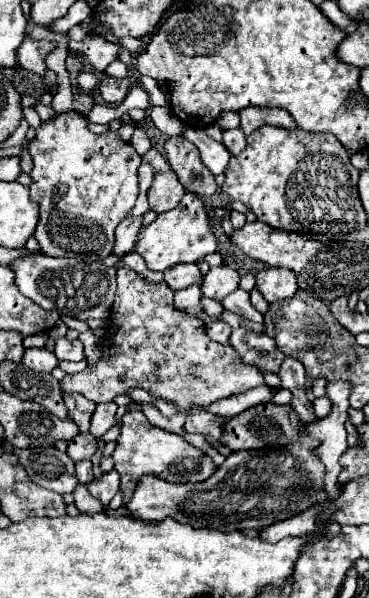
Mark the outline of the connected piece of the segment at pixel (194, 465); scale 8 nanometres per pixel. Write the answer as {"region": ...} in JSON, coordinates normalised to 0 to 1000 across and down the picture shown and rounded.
{"region":[[[382,687],[339,691],[328,727],[322,727],[317,747],[306,754],[306,768],[312,768],[312,784],[328,794],[328,818],[333,818],[333,834],[339,834],[333,844],[344,844],[344,834],[360,828],[360,818],[366,818],[377,798],[393,791],[415,791],[415,794],[425,794],[447,804],[469,804],[469,808],[528,808],[528,804],[566,801],[588,788],[588,781],[566,761],[556,761],[534,747],[512,744],[491,727],[458,724],[436,714],[409,711]]]}

